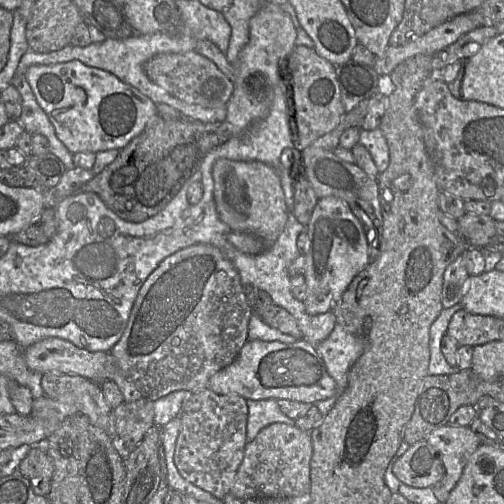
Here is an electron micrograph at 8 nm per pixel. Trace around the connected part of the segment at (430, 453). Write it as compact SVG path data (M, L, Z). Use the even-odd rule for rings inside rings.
M426 440L417 442L397 459L393 473L398 480L413 488L432 488L445 475L438 453Z

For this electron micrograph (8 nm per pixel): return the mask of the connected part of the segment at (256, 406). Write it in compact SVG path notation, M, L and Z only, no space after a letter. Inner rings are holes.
M246 399L246 402L248 406L248 420L246 428L247 442L253 440L261 429L269 426L270 424L294 424L294 420L286 416L281 411L277 400Z

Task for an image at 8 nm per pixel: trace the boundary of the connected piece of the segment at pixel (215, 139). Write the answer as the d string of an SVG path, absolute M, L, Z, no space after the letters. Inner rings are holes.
M157 114L141 134L119 150L113 162L82 185L77 193L93 192L123 221L131 224L141 223L160 212L187 181L201 181L200 165L204 156L232 136L233 127L226 121L203 123L189 118L163 118Z

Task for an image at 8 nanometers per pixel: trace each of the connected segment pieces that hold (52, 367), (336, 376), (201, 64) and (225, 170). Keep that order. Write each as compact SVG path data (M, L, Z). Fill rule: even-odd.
M50 337L28 346L24 350L24 357L28 368L42 375L52 372L77 375L97 383L112 381L121 391L124 402L134 402L142 398L141 393L135 386L124 378L109 352L89 352L77 348L73 343L67 340Z
M336 324L331 334L316 345L316 349L325 363L328 374L337 385L335 395L314 403L319 412L325 415L347 388L349 371L365 351L366 341Z
M195 51L158 54L144 64L144 71L153 83L187 104L206 108L226 106L233 92L233 81Z
M218 159L212 178L216 210L229 230L254 234L262 240L264 249L271 247L284 230L289 213L276 168L260 161Z

